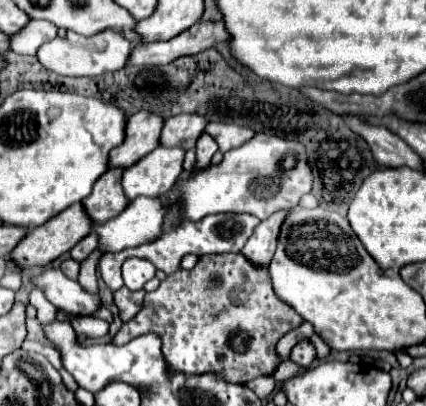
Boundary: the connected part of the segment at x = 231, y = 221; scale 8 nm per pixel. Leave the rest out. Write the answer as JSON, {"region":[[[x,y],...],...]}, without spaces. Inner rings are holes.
{"region":[[[176,205],[170,209],[166,219],[164,220],[164,235],[158,239],[158,241],[152,241],[148,245],[140,245],[136,249],[124,249],[116,255],[104,255],[100,259],[100,273],[102,273],[102,279],[104,283],[112,289],[112,291],[118,291],[120,285],[122,285],[122,277],[120,277],[120,267],[126,259],[130,257],[140,257],[140,259],[148,259],[150,263],[156,265],[156,269],[164,271],[166,275],[170,273],[176,273],[180,269],[180,261],[184,255],[192,253],[192,255],[208,255],[208,253],[236,253],[244,247],[244,243],[248,241],[248,237],[252,235],[254,227],[260,223],[258,217],[252,217],[252,215],[246,215],[246,213],[220,213],[220,215],[208,215],[204,217],[202,221],[192,221],[182,220],[182,222],[175,227],[174,221],[176,221],[180,216],[178,213],[178,207]]]}

